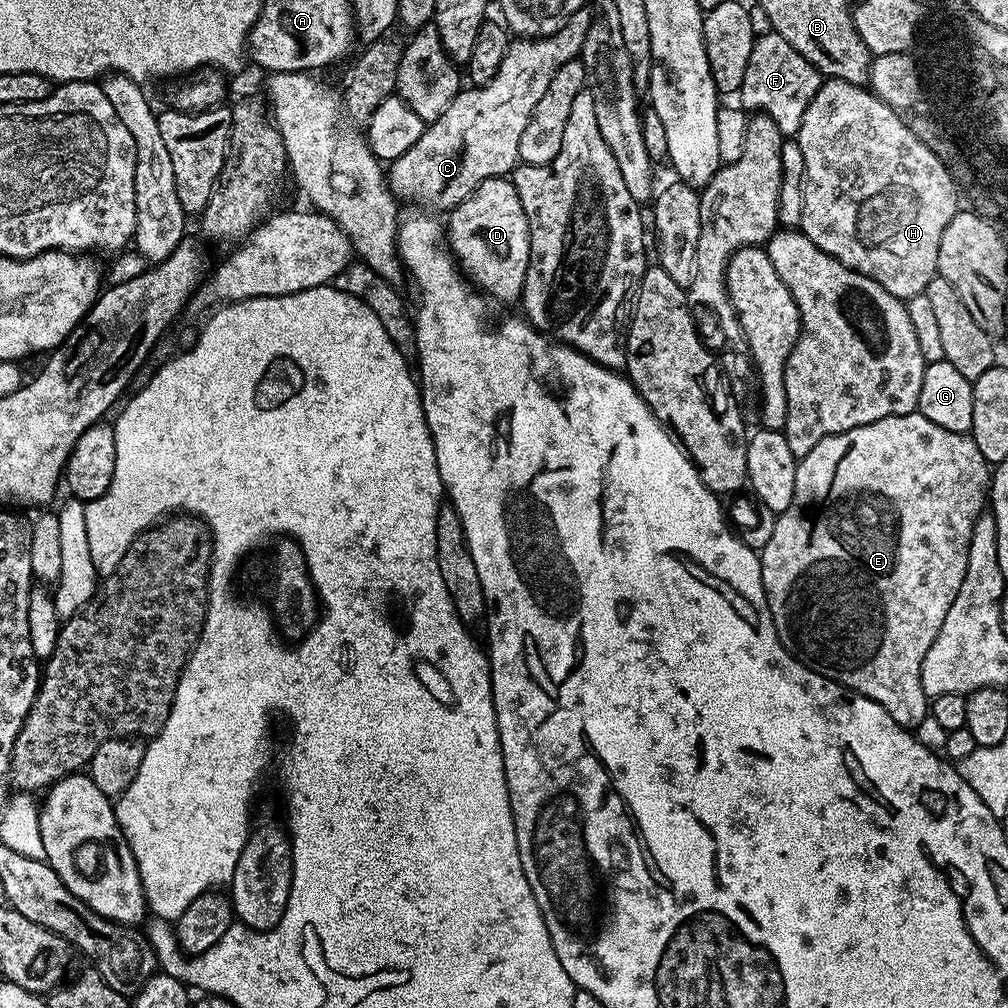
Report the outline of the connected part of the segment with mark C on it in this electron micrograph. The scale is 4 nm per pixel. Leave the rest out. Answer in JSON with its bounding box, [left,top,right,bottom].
[387,6,593,210]

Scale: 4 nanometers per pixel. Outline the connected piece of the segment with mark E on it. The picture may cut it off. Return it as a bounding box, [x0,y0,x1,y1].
[758,410,990,729]

